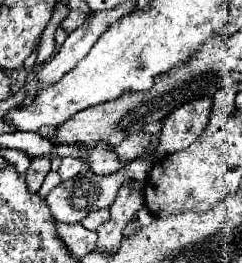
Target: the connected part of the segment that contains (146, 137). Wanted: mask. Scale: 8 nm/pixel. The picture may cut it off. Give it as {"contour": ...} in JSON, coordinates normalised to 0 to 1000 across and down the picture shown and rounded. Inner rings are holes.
{"contour":[[[599,498],[550,506],[550,521],[517,521],[517,536],[500,536],[500,551],[483,551],[475,582],[508,612],[566,605],[591,582],[591,567],[616,551],[616,536],[624,536],[624,513],[616,506],[599,506]]]}

